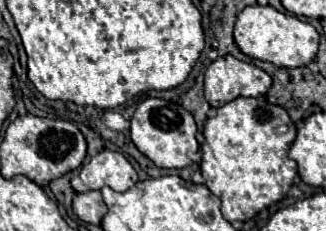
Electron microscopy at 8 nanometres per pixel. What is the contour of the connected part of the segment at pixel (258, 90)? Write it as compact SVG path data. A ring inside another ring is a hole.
M223 56L205 70L205 98L209 106L219 108L235 98L259 98L271 88L271 76L255 64Z

